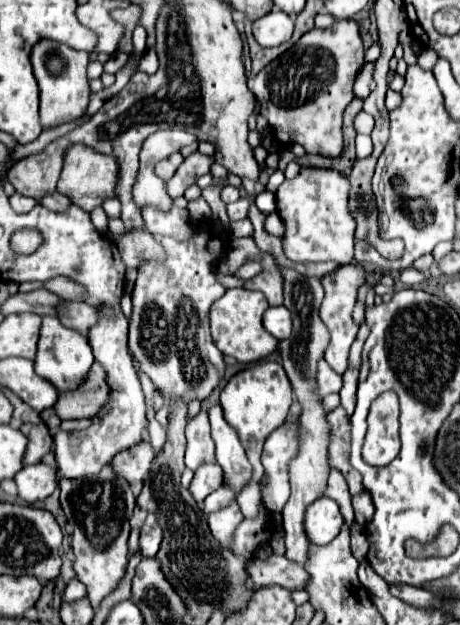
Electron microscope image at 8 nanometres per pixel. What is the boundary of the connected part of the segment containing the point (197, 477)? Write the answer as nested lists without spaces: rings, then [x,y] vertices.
[[[204,464],[194,472],[194,480],[188,490],[194,496],[194,500],[200,504],[210,492],[222,486],[222,480],[224,480],[224,472],[218,464]]]

